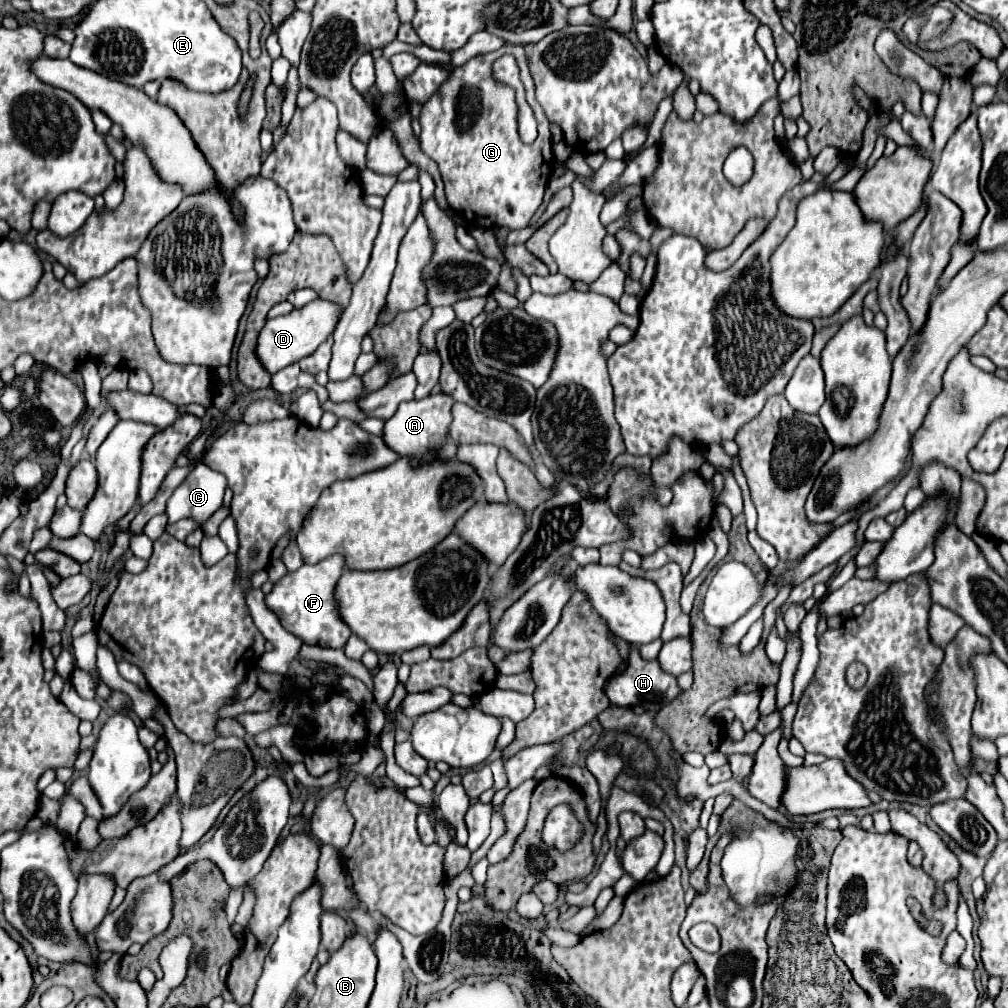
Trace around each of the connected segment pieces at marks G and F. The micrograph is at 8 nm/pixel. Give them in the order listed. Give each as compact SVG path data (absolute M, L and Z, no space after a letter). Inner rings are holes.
M502 46L500 50L478 54L472 60L468 60L464 66L454 68L452 76L438 88L438 92L422 106L422 152L430 156L442 174L444 192L450 208L468 224L468 226L480 226L480 228L526 228L530 224L530 218L540 208L544 200L544 190L550 180L550 164L554 166L554 154L550 144L550 130L548 130L548 118L542 110L542 106L536 102L534 96L534 82L528 72L528 62L524 56L522 46ZM502 54L512 54L520 68L520 80L528 94L528 104L534 108L534 116L538 120L538 138L532 144L524 144L516 130L516 102L514 92L510 88L504 88L496 84L490 76L490 66L496 58Z
M334 554L318 564L304 564L296 572L288 572L280 582L274 584L272 592L266 596L266 604L278 614L284 628L300 636L306 644L320 644L330 648L342 648L350 638L350 626L342 620L338 602L334 598L338 578L346 570L346 558Z

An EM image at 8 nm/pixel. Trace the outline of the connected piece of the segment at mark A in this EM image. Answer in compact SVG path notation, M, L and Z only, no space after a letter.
M430 394L422 400L410 400L402 402L398 412L386 420L384 426L384 440L390 448L394 448L400 456L412 456L414 460L422 460L426 452L438 450L446 444L448 426L452 422L452 406L454 398L452 394Z

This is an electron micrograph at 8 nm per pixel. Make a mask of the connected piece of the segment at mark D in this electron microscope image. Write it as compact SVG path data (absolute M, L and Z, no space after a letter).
M316 298L300 310L292 310L286 316L278 316L278 318L268 320L258 336L258 346L256 346L256 354L258 354L260 362L266 366L266 370L276 374L278 370L314 354L316 348L320 344L324 344L334 334L334 328L340 320L340 314L342 314L342 306L328 302L328 300L322 300L322 298Z

